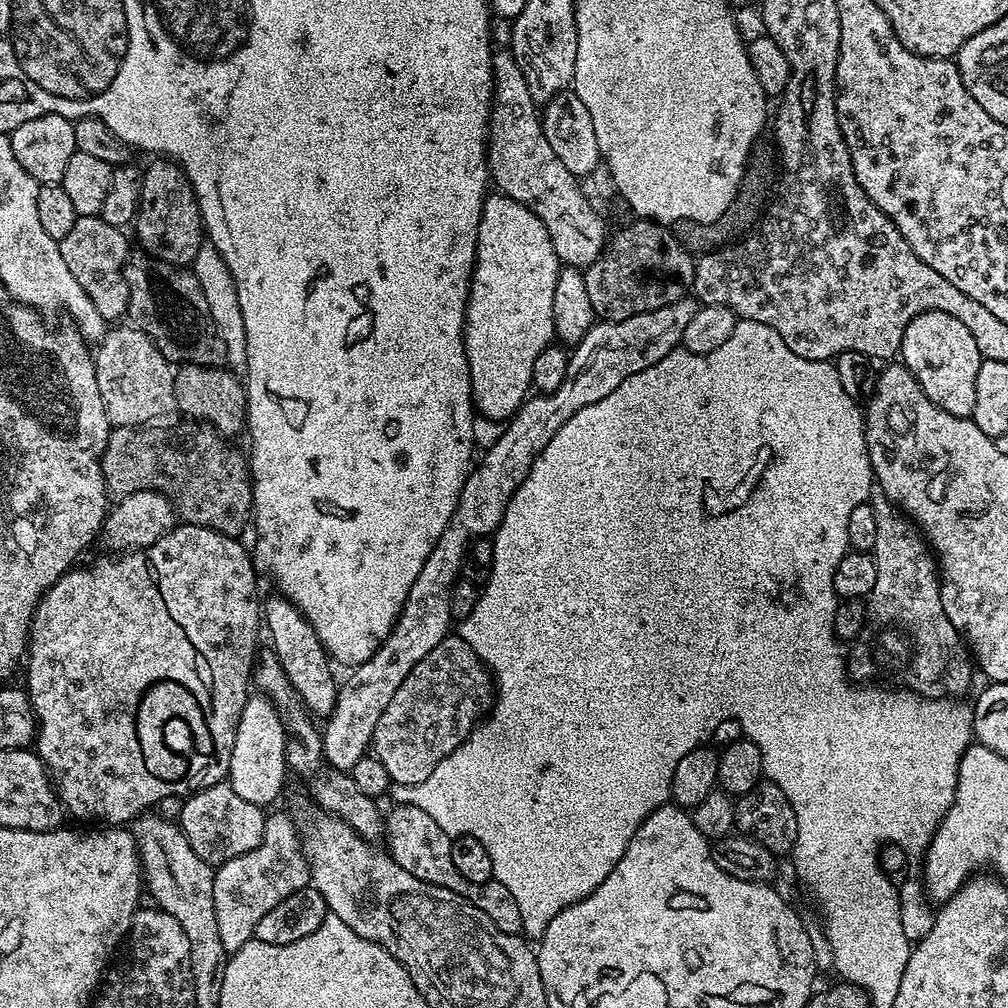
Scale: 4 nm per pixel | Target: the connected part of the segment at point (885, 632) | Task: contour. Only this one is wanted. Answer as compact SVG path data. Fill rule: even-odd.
M876 490L873 491L871 497L870 497L870 503L872 506L872 509L874 510L874 522L876 525L878 525L878 538L874 541L874 546L872 547L872 556L874 559L876 559L876 565L878 566L878 578L876 581L874 581L874 590L872 593L867 596L866 598L866 624L867 627L870 629L872 628L872 656L874 659L876 659L876 664L878 667L881 668L884 672L889 672L890 675L893 676L894 679L897 680L897 685L903 686L907 691L914 692L918 696L925 696L927 700L946 700L949 698L964 698L964 695L968 692L968 687L972 684L972 672L974 673L974 664L973 661L970 659L970 652L969 649L966 647L959 630L957 630L953 624L950 622L950 618L946 618L946 610L942 610L942 594L940 593L940 577L938 575L938 564L937 561L934 559L934 553L925 537L922 535L919 527L905 513L901 512L899 508L896 507L895 504L892 503L891 500L889 500L888 495L885 494L882 491Z

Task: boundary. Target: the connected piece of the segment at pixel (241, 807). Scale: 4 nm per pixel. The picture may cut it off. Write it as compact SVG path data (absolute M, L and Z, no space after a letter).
M217 782L209 788L201 788L181 804L184 805L180 808L179 826L186 834L190 846L194 846L194 854L198 854L198 858L202 858L207 864L225 864L230 862L230 858L238 858L254 850L254 846L262 842L265 809L253 800L234 794L231 784L227 782Z

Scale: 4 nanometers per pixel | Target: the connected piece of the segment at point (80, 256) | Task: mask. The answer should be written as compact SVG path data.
M77 216L70 234L59 240L62 258L70 266L70 274L78 281L78 286L86 290L86 298L94 302L94 310L102 314L106 322L116 322L128 310L128 287L124 277L124 266L130 259L128 240L119 228L110 226L100 216Z

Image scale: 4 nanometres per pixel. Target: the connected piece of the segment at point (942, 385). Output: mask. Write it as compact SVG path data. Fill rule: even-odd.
M923 312L906 326L900 340L899 359L914 374L926 398L955 416L971 417L974 410L974 386L978 382L981 355L974 334L945 312Z

